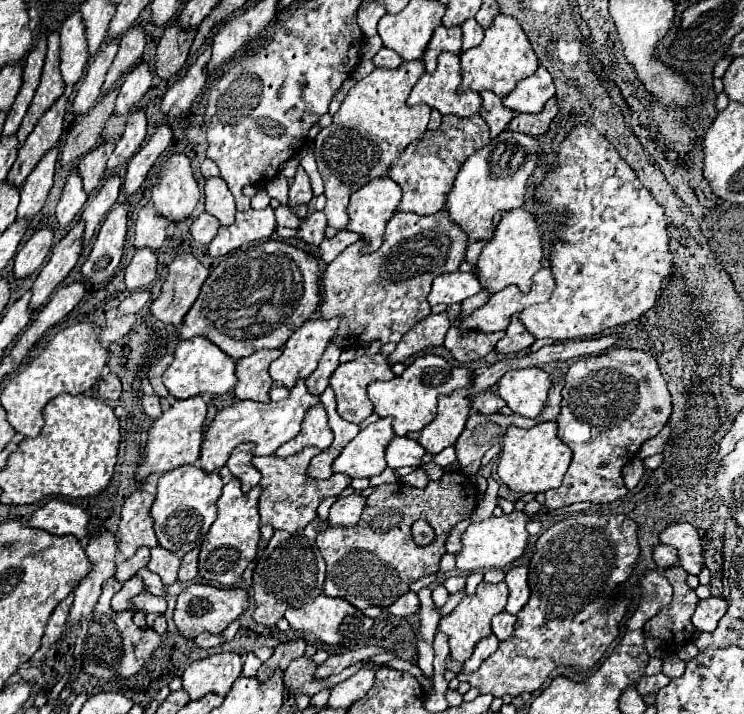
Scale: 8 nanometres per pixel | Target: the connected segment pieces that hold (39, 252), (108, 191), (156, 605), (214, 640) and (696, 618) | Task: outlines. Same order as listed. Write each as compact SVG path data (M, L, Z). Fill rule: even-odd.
M51 228L37 230L15 256L13 266L15 278L27 278L29 274L33 274L45 262L51 246L53 246L53 230Z
M111 174L105 178L103 186L89 198L89 202L83 208L83 220L85 220L85 234L83 240L89 242L97 230L97 226L103 222L105 214L109 212L109 208L117 202L119 196L119 188L121 188L121 178L119 174Z
M141 592L139 596L133 598L135 606L139 612L143 614L149 614L149 612L155 612L155 614L163 614L167 610L167 602L165 598L159 598L159 596L153 596L151 592Z
M199 634L195 638L195 644L201 646L201 648L213 648L213 646L221 646L225 642L225 638L219 634L219 636L211 636L211 634Z
M711 596L697 604L697 610L691 616L691 622L697 632L713 632L725 612L727 612L727 602L723 598Z

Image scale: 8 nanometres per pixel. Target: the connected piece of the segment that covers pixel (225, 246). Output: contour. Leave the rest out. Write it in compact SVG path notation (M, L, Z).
M267 206L263 210L247 210L235 214L233 226L221 226L217 236L207 244L209 256L225 256L231 250L253 242L253 240L267 240L275 232L275 214L273 208Z

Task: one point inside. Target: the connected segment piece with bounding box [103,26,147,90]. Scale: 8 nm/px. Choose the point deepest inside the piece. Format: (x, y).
(131, 45)

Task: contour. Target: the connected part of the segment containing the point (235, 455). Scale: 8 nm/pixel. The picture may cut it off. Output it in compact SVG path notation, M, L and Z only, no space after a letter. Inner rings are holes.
M239 444L235 446L235 450L231 452L229 460L227 460L227 466L231 470L231 474L241 480L241 488L243 492L249 492L253 486L259 484L261 480L261 474L257 472L257 468L251 464L251 448L253 444Z

